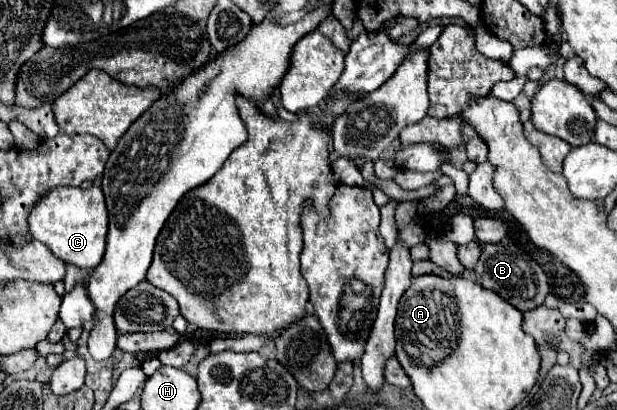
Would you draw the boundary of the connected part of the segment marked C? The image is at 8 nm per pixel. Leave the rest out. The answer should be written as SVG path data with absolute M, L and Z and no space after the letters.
M64 185L50 189L32 207L32 213L28 217L28 233L32 239L48 245L52 255L60 257L64 263L72 263L82 269L94 269L102 261L108 233L108 211L102 189Z

